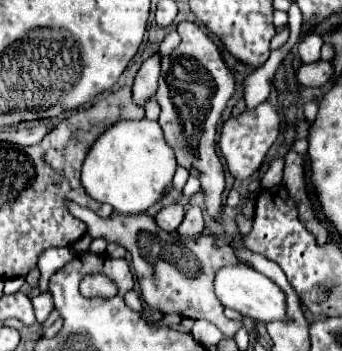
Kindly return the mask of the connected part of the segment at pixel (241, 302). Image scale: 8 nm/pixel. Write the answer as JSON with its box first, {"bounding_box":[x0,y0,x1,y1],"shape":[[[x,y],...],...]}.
{"bounding_box":[215,264,287,324],"shape":[[[245,264],[221,268],[215,276],[215,294],[219,296],[219,300],[225,306],[229,306],[257,322],[267,324],[267,322],[275,322],[275,320],[287,320],[287,298],[285,298],[283,290],[273,280],[269,280],[267,276],[263,276],[261,272],[255,272],[253,268],[249,268]]]}

